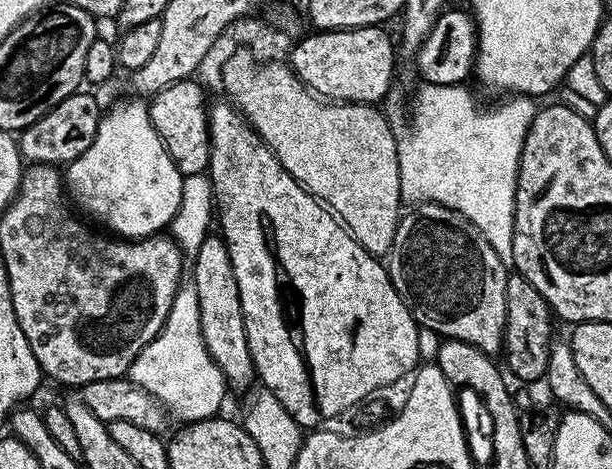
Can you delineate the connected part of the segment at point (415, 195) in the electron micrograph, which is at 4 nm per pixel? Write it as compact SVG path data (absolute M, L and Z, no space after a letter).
M439 84L418 85L413 98L413 119L405 126L401 106L397 102L388 103L387 117L397 137L397 159L399 160L399 180L401 196L406 203L437 202L449 210L463 215L475 224L479 232L497 250L497 255L506 260L513 256L513 213L515 212L515 192L519 160L523 152L525 137L531 120L537 114L538 103L529 96L509 96L490 110L477 110L473 94L464 85L440 86Z

